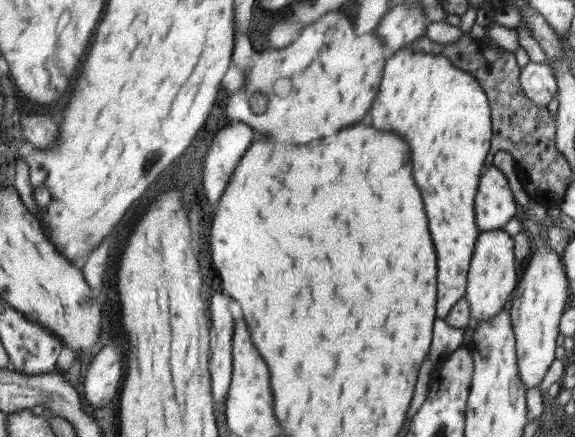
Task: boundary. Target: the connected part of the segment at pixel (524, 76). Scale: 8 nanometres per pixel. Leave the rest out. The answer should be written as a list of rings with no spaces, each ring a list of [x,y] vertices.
[[[528,62],[520,68],[520,88],[536,107],[544,107],[557,92],[552,68],[548,63]]]

